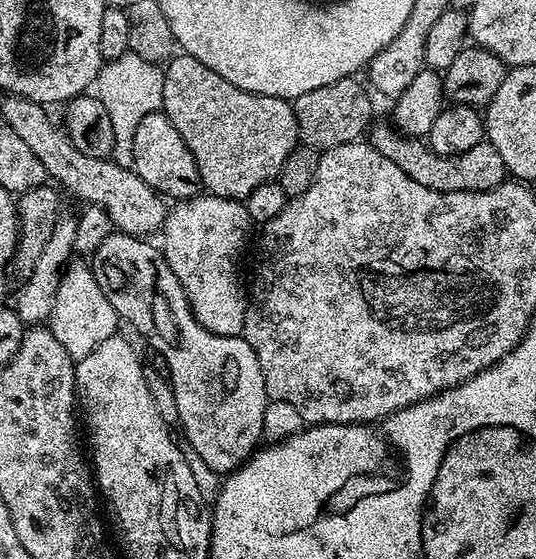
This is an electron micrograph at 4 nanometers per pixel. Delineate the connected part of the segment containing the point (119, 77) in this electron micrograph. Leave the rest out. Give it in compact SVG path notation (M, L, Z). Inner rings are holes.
M126 51L118 58L109 59L98 73L98 81L94 88L113 128L112 160L120 166L129 165L129 137L134 134L136 125L145 114L155 114L162 107L164 74L165 71L157 63L146 61L132 51Z

